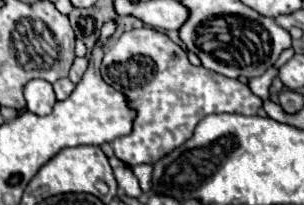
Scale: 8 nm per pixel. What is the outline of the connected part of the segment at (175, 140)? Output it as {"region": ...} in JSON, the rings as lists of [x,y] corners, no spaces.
{"region":[[[147,26],[123,32],[117,42],[105,50],[101,76],[109,86],[123,92],[129,102],[127,106],[137,112],[131,134],[111,142],[115,156],[127,166],[153,164],[181,146],[193,136],[195,126],[207,114],[239,112],[243,116],[253,116],[261,108],[261,98],[245,84],[203,66],[193,66],[179,44],[167,34]]]}

